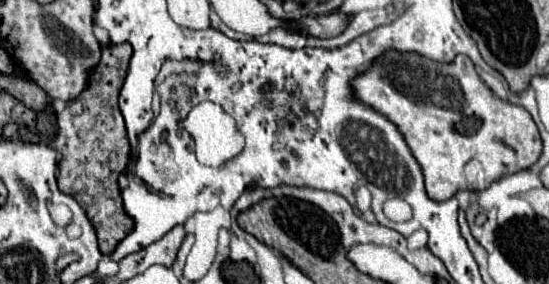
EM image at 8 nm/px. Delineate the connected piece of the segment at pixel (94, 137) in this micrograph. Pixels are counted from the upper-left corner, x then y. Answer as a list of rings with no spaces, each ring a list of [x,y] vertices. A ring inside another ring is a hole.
[[[130,43],[102,47],[102,59],[98,63],[102,81],[78,95],[78,101],[84,107],[82,115],[72,115],[68,107],[56,115],[58,135],[54,139],[54,147],[64,157],[58,163],[58,189],[66,195],[72,195],[86,211],[90,223],[96,229],[100,251],[104,255],[110,255],[134,227],[132,219],[124,213],[118,187],[118,175],[124,171],[130,155],[124,119],[118,109],[118,93],[124,83],[130,57]]]

